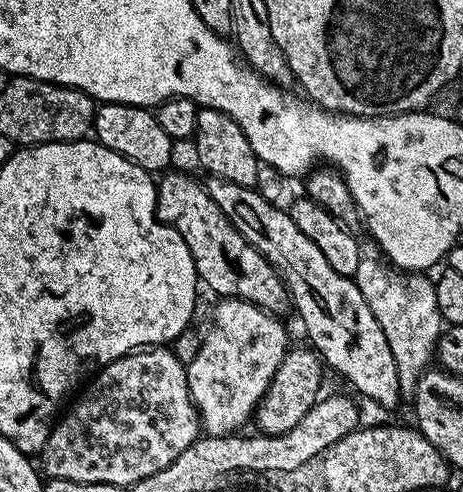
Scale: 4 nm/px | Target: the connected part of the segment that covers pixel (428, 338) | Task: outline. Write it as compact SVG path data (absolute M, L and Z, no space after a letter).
M362 257L352 278L361 290L371 313L377 318L378 325L389 342L390 351L394 353L395 365L399 369L401 394L410 397L415 394L417 383L429 366L428 359L430 357L431 360L438 338L444 331L435 282L422 273L412 273L404 277L408 279L401 280L394 275L396 273L391 266L377 259Z

